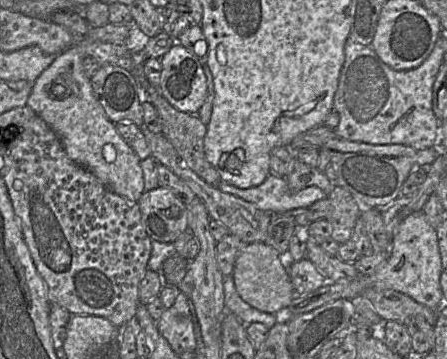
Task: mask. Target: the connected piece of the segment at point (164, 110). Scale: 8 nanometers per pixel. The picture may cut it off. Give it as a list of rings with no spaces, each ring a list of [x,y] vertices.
[[[148,82],[147,101],[156,108],[162,124],[161,133],[173,145],[178,155],[184,160],[187,166],[200,178],[213,187],[217,187],[221,178],[213,166],[207,161],[204,153],[204,137],[207,126],[199,119],[198,115],[191,115],[177,110],[160,93],[159,87],[151,87]]]

